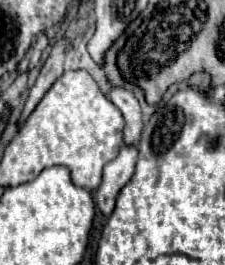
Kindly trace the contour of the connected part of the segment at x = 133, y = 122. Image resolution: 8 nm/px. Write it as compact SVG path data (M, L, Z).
M112 86L108 92L108 98L120 108L126 128L124 128L124 144L138 144L140 132L142 132L142 110L132 90L126 90L122 86Z

